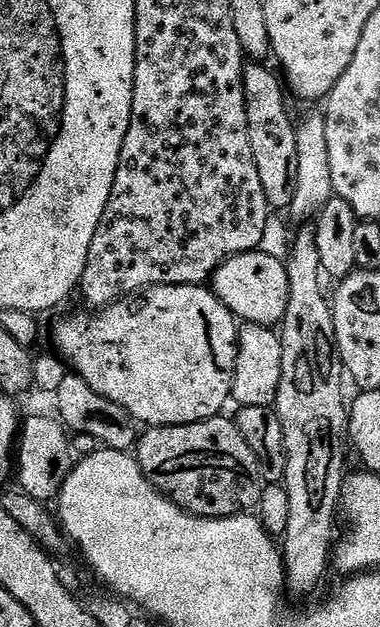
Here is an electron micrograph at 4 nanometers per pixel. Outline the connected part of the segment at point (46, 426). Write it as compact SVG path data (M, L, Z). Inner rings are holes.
M30 417L21 422L16 442L16 482L21 492L32 500L50 503L62 492L62 485L68 479L76 464L76 457L70 454L71 434L61 421L50 417Z

